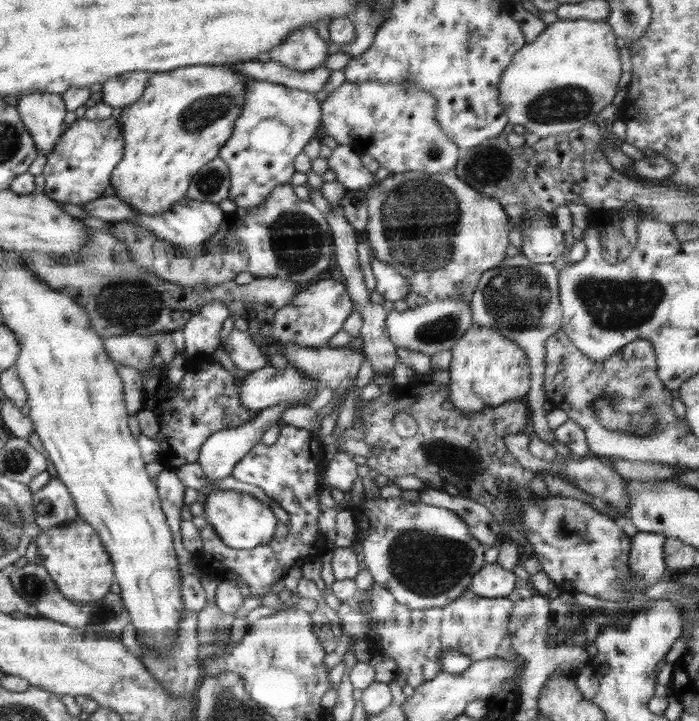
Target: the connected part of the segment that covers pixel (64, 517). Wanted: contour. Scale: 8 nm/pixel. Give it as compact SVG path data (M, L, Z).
M59 477L50 481L38 492L34 492L35 520L41 531L68 524L78 518L78 508L67 485Z

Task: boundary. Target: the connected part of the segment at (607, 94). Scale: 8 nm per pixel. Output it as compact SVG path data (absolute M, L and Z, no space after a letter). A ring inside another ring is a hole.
M558 19L547 25L534 42L526 42L524 48L516 52L510 66L502 74L498 99L508 122L524 134L537 134L540 138L568 133L594 123L598 113L612 103L618 92L618 81L622 76L620 46L616 44L616 35L605 19Z

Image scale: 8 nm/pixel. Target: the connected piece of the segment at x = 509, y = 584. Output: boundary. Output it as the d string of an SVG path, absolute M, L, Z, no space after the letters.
M497 562L484 565L473 577L469 590L487 598L506 597L516 587L517 576Z

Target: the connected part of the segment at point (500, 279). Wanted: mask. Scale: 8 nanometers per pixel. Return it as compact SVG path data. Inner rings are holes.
M522 252L506 257L498 266L482 274L470 302L470 310L476 323L516 341L526 351L528 365L530 365L531 385L525 403L531 413L530 421L534 422L531 430L538 437L548 439L549 426L545 419L547 411L543 408L547 400L542 384L545 378L544 358L546 358L547 340L562 326L558 271L552 263L532 262Z

